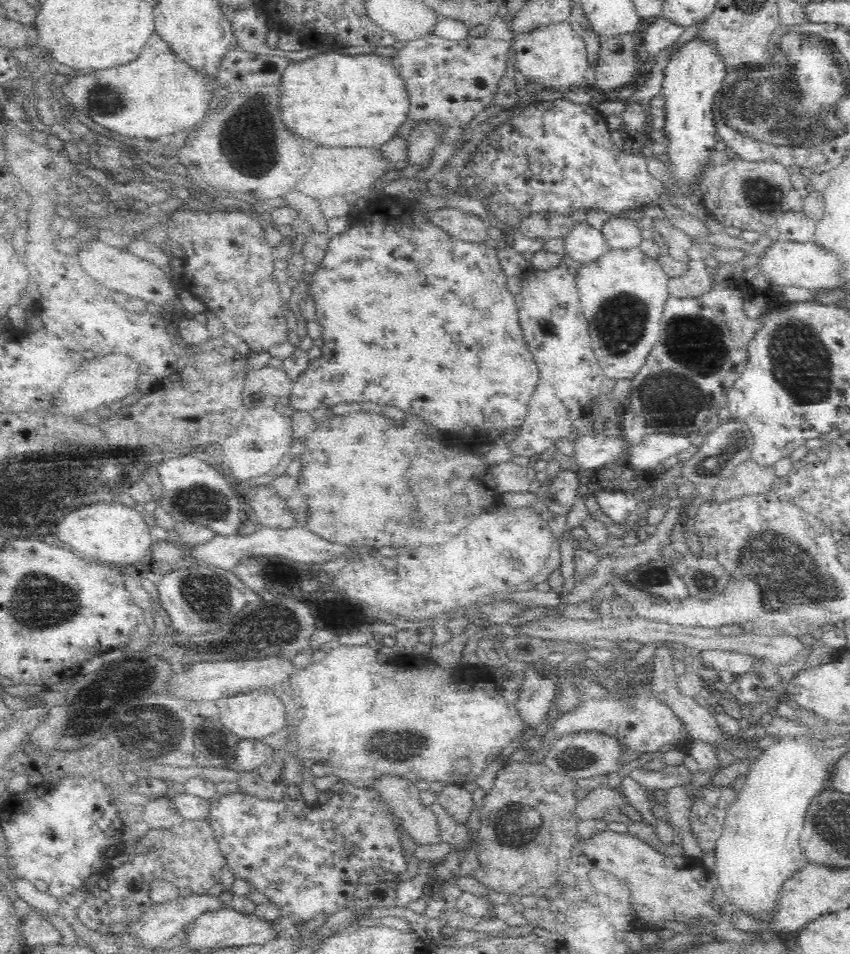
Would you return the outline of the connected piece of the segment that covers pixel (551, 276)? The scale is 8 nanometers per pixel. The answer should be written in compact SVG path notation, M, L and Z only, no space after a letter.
M564 256L560 264L549 272L530 270L520 280L521 287L514 293L518 306L519 324L522 328L523 340L526 341L526 347L537 364L539 379L530 404L528 404L528 414L516 430L514 437L507 442L476 446L480 450L480 454L484 454L484 456L490 454L486 458L509 457L517 462L522 470L545 464L553 458L556 444L567 444L574 436L576 420L584 414L584 408L588 406L588 402L592 402L594 398L600 396L600 386L604 384L604 378L607 376L591 346L588 320L585 318L577 294L576 274L578 274L580 266L580 263Z

